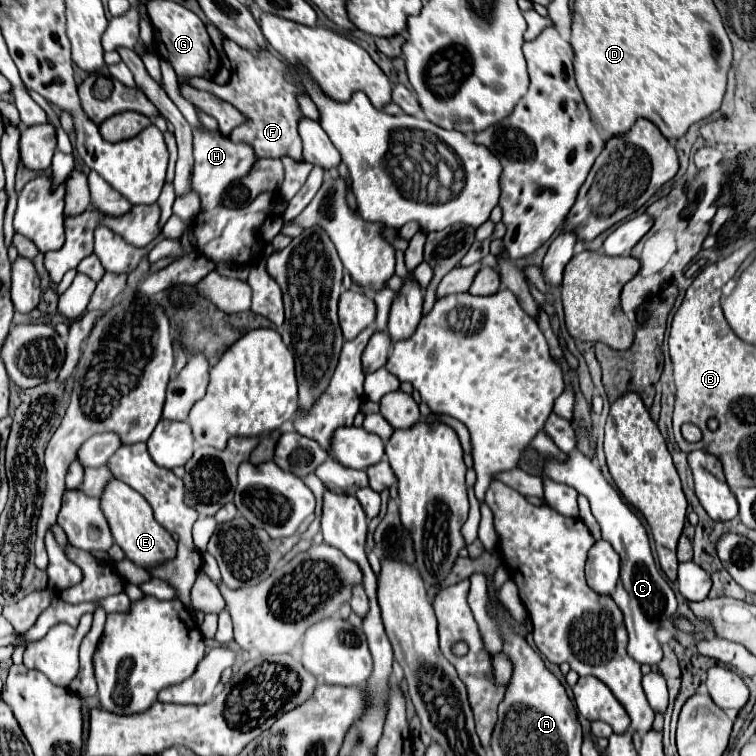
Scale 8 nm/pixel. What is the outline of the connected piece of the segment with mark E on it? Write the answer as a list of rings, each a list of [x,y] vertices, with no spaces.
[[[119,480],[109,482],[109,486],[105,488],[105,492],[101,496],[101,510],[111,526],[111,534],[115,538],[115,542],[123,548],[125,556],[131,562],[135,562],[137,566],[151,570],[153,566],[159,566],[161,562],[169,562],[169,558],[173,558],[173,554],[177,554],[177,542],[163,526],[159,526],[155,522],[149,502],[139,492],[129,488],[127,484],[123,484]]]

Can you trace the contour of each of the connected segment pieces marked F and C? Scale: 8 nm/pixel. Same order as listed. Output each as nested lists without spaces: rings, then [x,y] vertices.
[[[225,40],[225,54],[231,62],[231,80],[227,84],[215,84],[211,80],[203,80],[203,78],[193,78],[191,84],[199,90],[207,90],[211,94],[215,94],[217,98],[231,102],[235,108],[239,108],[249,122],[245,122],[243,126],[237,126],[231,132],[233,142],[249,142],[255,150],[255,154],[259,158],[283,158],[283,156],[291,156],[295,160],[301,160],[301,138],[297,134],[297,122],[303,116],[299,112],[297,100],[295,96],[301,94],[299,86],[287,82],[283,78],[283,66],[281,62],[271,56],[269,52],[259,54],[259,58],[251,56],[247,50],[239,48],[235,42]]]
[[[579,450],[569,452],[565,460],[547,456],[547,460],[543,460],[543,474],[551,478],[553,482],[575,488],[579,494],[583,494],[589,500],[591,512],[597,524],[601,526],[603,540],[611,542],[615,552],[621,556],[621,576],[619,576],[617,590],[613,592],[613,600],[617,602],[617,606],[621,608],[625,616],[625,626],[629,632],[627,652],[639,664],[651,664],[651,666],[659,664],[663,658],[663,650],[657,640],[657,630],[661,622],[671,620],[675,616],[677,598],[669,582],[663,578],[663,574],[659,574],[655,566],[645,526],[641,524],[637,514],[623,502],[619,492],[605,480],[597,462],[593,462],[591,458],[585,458],[585,454],[581,454]]]

